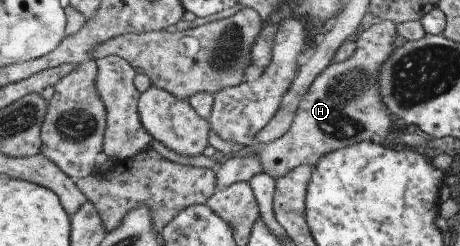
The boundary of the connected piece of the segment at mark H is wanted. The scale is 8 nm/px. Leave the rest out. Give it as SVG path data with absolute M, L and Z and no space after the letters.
M381 20L378 24L374 24L366 30L359 30L354 35L356 45L351 56L340 63L331 62L317 74L309 85L309 88L307 88L299 99L289 128L279 138L270 143L257 143L245 146L245 148L240 149L233 155L224 155L225 160L229 157L238 157L247 153L253 153L260 158L262 172L267 173L275 180L281 178L287 171L291 171L299 165L312 167L321 156L337 150L337 148L349 146L362 140L381 143L385 133L388 132L392 117L379 98L376 80L378 77L378 66L386 59L391 49L397 44L396 26L396 23Z

